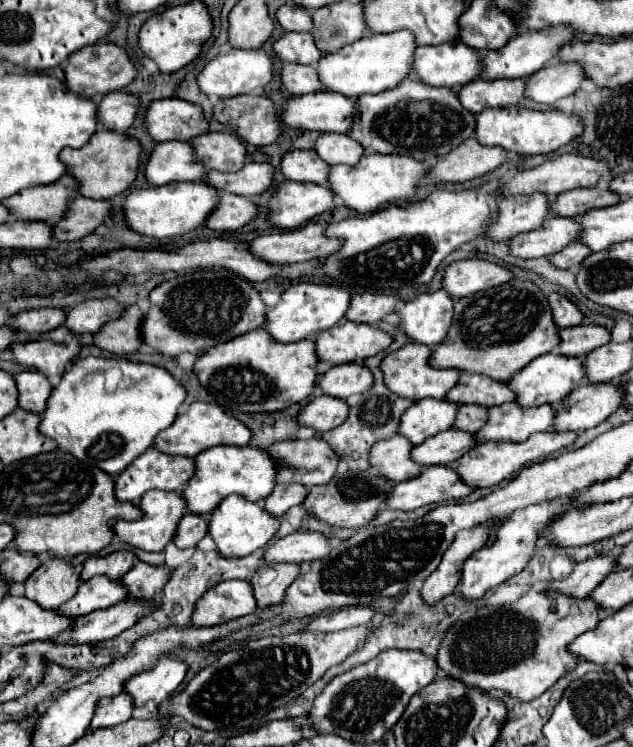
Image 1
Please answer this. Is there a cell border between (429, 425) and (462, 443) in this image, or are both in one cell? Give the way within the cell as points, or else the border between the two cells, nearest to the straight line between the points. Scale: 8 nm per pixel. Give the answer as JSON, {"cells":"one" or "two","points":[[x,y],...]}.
{"cells":"two","points":[[413,446],[421,445],[426,439],[432,438],[434,437],[434,435],[437,435],[442,431],[447,431],[448,429],[452,428]]}

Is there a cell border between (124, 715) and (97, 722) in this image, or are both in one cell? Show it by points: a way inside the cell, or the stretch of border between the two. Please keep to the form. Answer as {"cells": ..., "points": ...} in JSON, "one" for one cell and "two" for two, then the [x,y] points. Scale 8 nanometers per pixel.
{"cells":"one","points":[[110,718]]}

